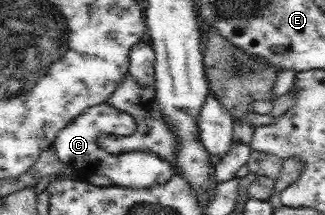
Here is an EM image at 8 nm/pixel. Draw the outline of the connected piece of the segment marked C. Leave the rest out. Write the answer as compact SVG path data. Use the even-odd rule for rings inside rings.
M97 104L86 108L80 116L77 116L70 124L66 124L58 131L53 142L53 147L58 158L73 168L81 177L89 177L93 174L104 174L112 180L115 186L142 189L155 185L166 185L176 173L174 164L158 157L158 154L150 151L130 151L110 154L103 150L99 144L102 135L114 135L116 137L130 136L136 130L136 121L128 112L124 112L108 105Z

